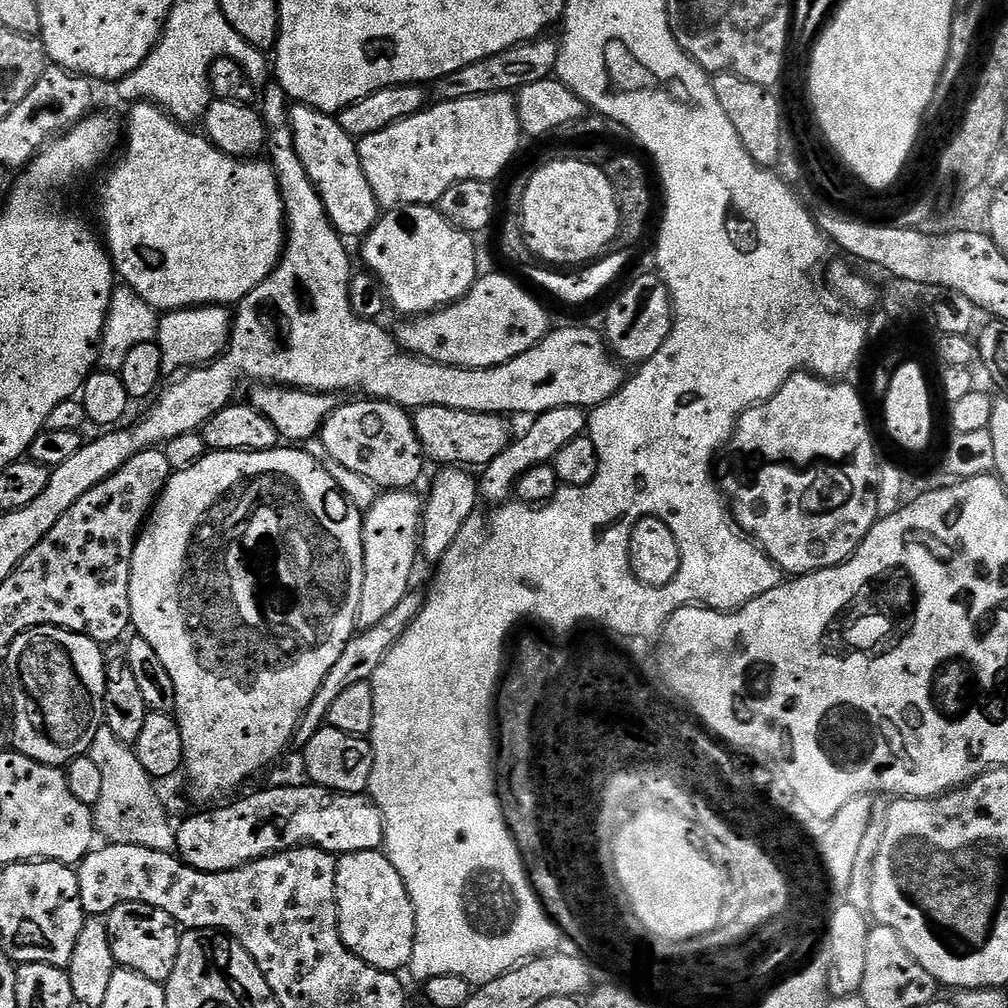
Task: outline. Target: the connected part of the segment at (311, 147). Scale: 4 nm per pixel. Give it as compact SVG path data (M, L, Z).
M296 104L291 109L290 122L298 158L302 158L302 166L306 166L306 174L310 178L310 182L314 182L314 186L322 198L322 206L326 206L326 214L333 226L336 227L336 231L344 238L367 236L369 230L380 221L382 209L380 203L374 198L374 190L370 190L370 182L366 182L357 141L350 134L346 134L346 130L342 130L340 121L335 115L319 112L317 108L307 108L305 104Z

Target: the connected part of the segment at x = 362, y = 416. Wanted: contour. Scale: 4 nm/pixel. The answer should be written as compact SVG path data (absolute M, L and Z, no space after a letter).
M359 398L353 404L341 403L330 415L324 419L320 428L319 443L324 443L324 452L340 468L377 484L380 490L412 490L417 486L420 475L424 472L426 457L422 442L415 432L413 413L409 409L393 404L391 400L378 400L375 398Z

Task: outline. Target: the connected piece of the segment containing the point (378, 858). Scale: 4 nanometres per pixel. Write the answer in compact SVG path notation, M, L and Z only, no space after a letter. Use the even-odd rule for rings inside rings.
M383 851L346 852L336 862L336 909L340 937L371 968L399 973L412 963L416 915L410 894Z

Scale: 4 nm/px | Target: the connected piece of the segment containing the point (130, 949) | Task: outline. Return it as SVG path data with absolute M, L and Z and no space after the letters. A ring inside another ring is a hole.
M126 902L122 906L114 906L114 910L108 913L106 919L110 950L117 965L142 974L156 984L167 982L170 974L174 974L174 962L178 962L178 946L182 935L182 929L174 922L174 918L170 918L166 910L158 910L158 906Z

